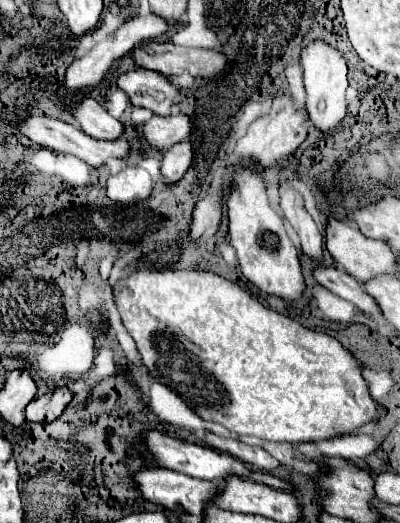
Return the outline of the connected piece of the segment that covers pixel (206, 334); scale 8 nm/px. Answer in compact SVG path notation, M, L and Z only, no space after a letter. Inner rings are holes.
M135 270L129 278L117 280L113 286L115 290L115 304L121 314L121 320L129 334L133 336L137 350L143 358L143 364L147 366L153 380L159 380L167 388L175 390L203 420L211 420L217 424L223 424L227 430L239 434L239 436L257 436L261 440L271 442L319 442L319 440L331 440L335 436L351 436L359 428L373 422L379 414L379 404L369 394L369 384L363 378L363 366L357 362L357 358L333 336L325 332L315 332L299 322L273 312L265 306L261 306L249 292L245 292L241 286L203 270Z

